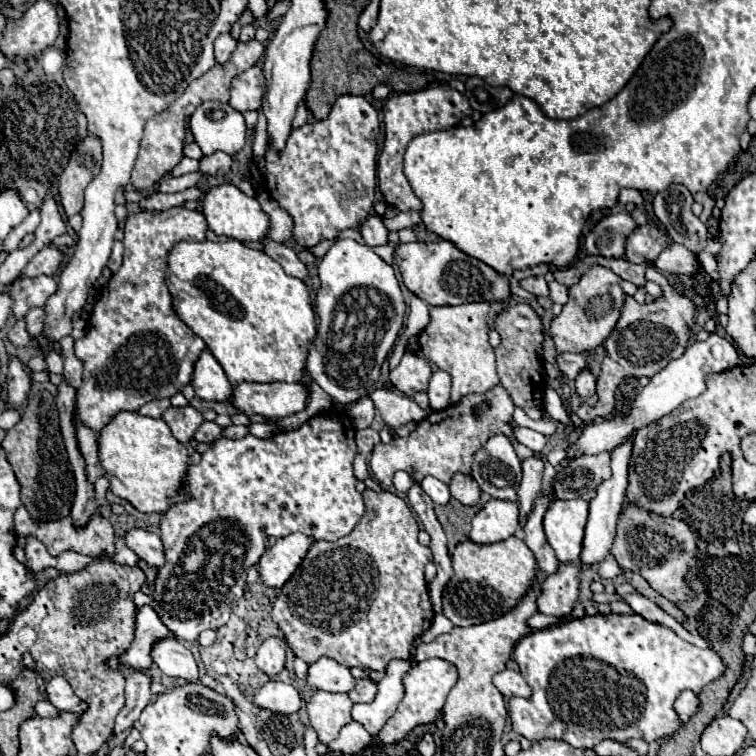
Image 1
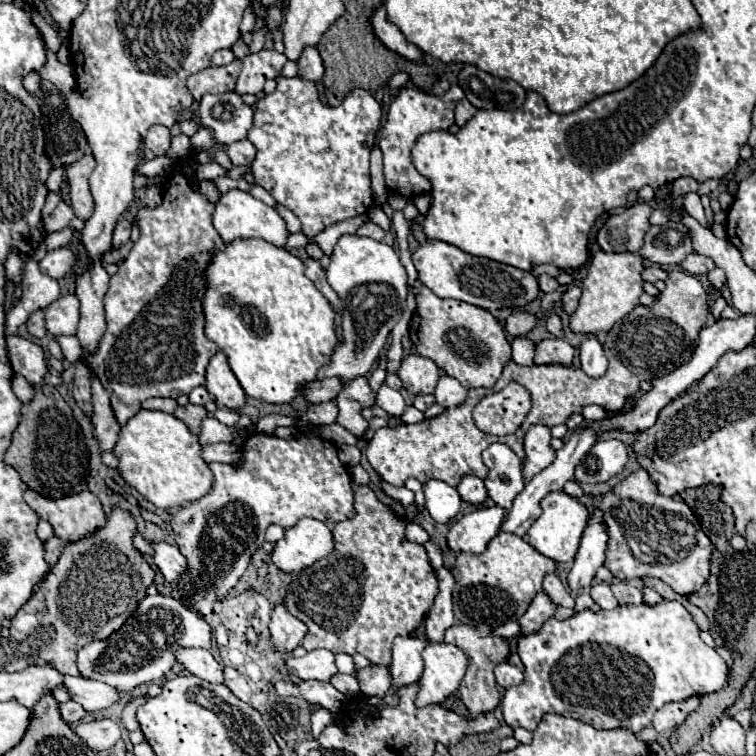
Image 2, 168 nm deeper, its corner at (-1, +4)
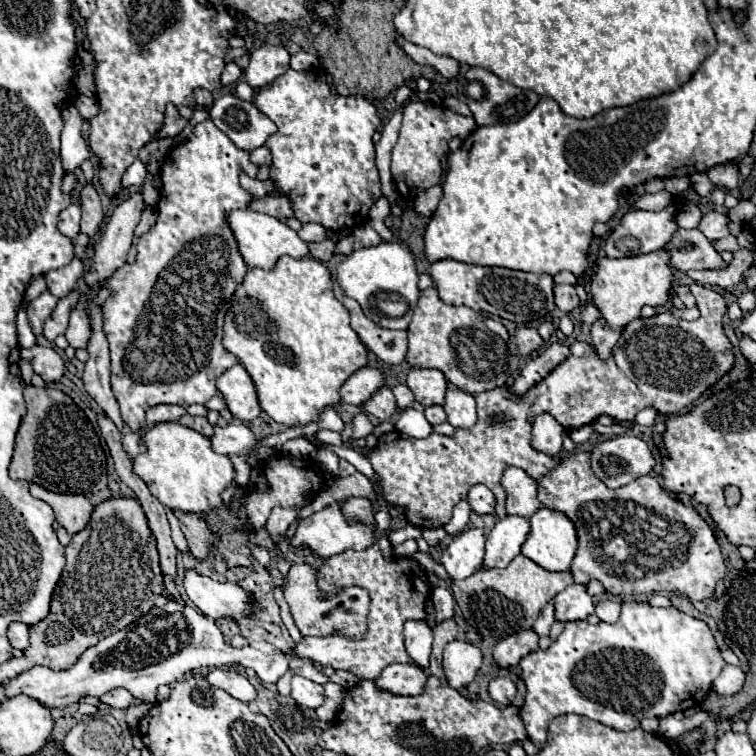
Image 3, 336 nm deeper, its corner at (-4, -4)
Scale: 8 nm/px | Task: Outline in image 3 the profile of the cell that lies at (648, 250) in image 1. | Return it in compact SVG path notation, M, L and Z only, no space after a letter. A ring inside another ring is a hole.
M678 230L674 234L674 238L664 246L666 250L670 250L672 254L672 266L676 270L688 272L692 268L696 270L706 270L706 268L726 268L722 256L714 250L714 246L710 244L710 240L700 232L700 230Z

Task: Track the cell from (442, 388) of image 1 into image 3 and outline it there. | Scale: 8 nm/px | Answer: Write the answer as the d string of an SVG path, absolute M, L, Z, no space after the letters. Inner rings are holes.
M450 386L446 392L444 410L448 414L448 422L454 428L472 428L476 424L476 402L474 396Z

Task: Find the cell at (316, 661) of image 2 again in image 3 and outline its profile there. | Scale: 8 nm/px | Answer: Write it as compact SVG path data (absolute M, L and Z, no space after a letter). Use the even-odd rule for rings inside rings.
M168 602L164 608L152 608L148 614L134 620L130 626L102 638L96 646L90 646L82 658L64 672L54 672L46 666L34 666L28 672L6 682L6 696L26 694L38 698L50 708L62 708L72 702L78 702L84 696L102 696L108 690L118 686L130 690L134 698L146 704L156 702L158 686L172 684L180 680L186 672L210 666L228 666L240 664L252 668L256 676L266 682L276 682L288 670L286 654L264 654L252 646L232 648L224 642L212 618L206 618L186 604Z

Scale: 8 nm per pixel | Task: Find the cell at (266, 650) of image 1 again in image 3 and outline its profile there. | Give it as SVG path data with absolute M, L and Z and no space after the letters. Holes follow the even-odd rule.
M292 564L288 574L288 588L284 598L290 606L290 612L300 628L302 636L332 636L340 634L344 638L360 640L366 636L366 616L370 610L370 596L362 586L344 586L338 594L328 596L318 586L318 572L310 564Z

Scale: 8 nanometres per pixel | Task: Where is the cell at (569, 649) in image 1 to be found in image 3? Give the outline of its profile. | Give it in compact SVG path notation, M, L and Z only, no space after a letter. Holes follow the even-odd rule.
M624 600L622 602L622 610L620 610L620 618L614 624L598 622L598 624L592 626L586 620L582 620L582 622L568 622L556 642L552 642L546 650L536 650L536 652L528 654L526 658L520 660L518 666L520 666L520 678L526 684L526 698L524 698L524 706L520 708L520 714L522 714L522 720L524 720L528 738L534 742L536 748L542 748L544 742L546 742L548 724L556 716L562 716L562 714L570 714L570 712L572 714L582 714L582 716L590 716L592 720L598 720L598 722L602 722L602 724L606 724L610 728L616 728L616 730L634 730L634 728L640 726L640 720L646 718L646 716L664 718L664 716L674 714L674 712L696 708L704 700L704 696L710 692L712 682L720 676L720 672L726 666L726 662L724 662L724 658L720 654L720 648L718 648L718 644L716 644L716 640L714 640L714 636L712 636L712 632L710 632L706 622L696 620L696 618L684 614L684 612L680 612L674 606L670 606L670 608L654 608L646 600Z

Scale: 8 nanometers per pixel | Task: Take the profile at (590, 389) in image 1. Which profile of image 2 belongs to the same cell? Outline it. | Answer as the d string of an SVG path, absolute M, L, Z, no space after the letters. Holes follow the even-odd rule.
M587 338L581 344L579 360L581 360L581 370L589 378L601 378L607 372L607 358L605 358L603 348L597 338Z

